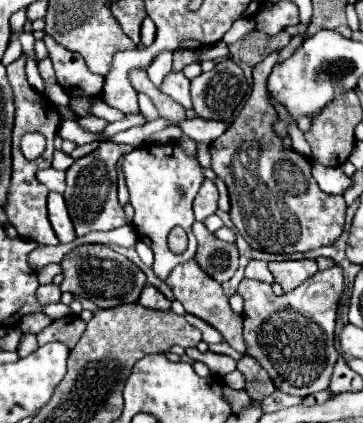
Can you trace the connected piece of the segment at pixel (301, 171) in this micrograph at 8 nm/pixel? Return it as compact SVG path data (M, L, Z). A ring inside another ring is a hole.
M278 51L254 67L252 95L230 129L212 141L210 159L212 171L224 179L230 191L230 217L238 233L252 249L290 255L332 245L342 235L346 203L342 195L324 193L312 177L312 161L294 149L286 149L274 131L276 111L266 97L266 77L276 65L276 57Z

